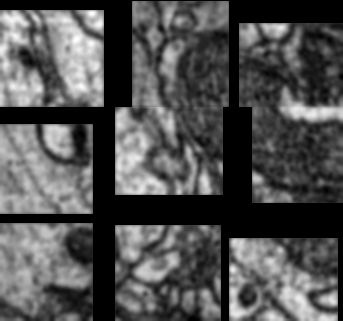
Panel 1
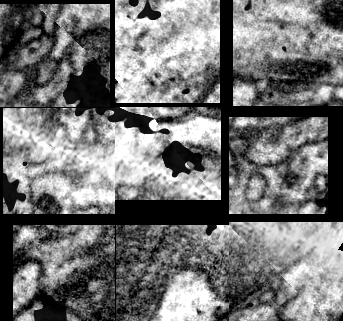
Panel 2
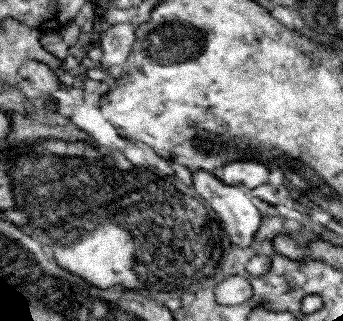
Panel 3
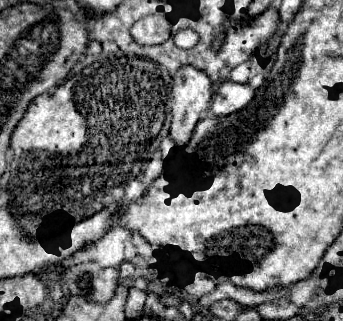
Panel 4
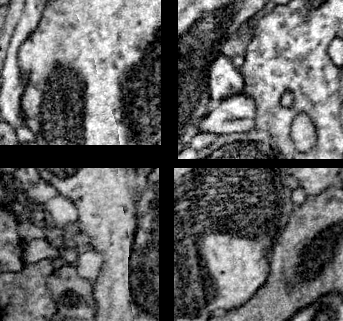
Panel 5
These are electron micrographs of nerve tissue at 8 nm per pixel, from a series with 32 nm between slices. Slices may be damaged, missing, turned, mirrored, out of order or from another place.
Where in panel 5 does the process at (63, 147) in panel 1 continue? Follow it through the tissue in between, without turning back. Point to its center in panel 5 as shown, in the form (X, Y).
(225, 79)

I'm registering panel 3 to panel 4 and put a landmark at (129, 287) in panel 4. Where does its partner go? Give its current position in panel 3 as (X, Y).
(59, 65)

